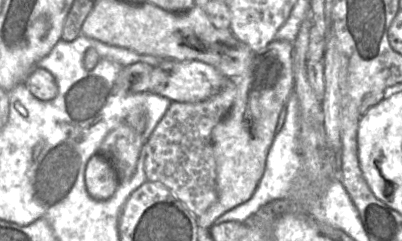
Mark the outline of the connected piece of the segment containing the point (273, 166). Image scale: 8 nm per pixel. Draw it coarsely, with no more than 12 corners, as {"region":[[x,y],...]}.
{"region":[[292,92],[253,196],[214,224],[246,222],[263,206],[293,198],[301,169],[300,107]]}

